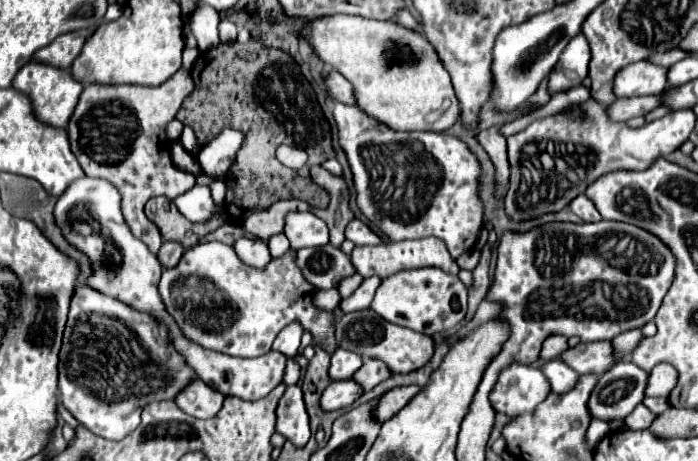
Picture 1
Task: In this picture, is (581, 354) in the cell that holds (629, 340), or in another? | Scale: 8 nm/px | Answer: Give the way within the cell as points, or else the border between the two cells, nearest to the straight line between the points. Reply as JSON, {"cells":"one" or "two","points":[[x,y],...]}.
{"cells":"two","points":[[612,340],[614,351],[616,357],[618,358],[618,361]]}

